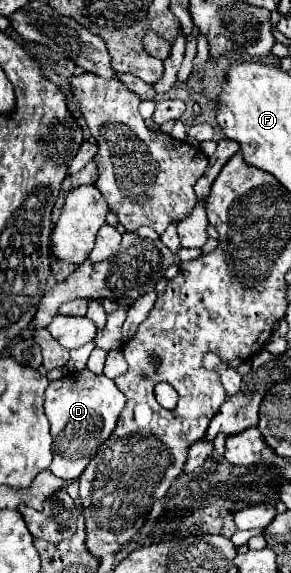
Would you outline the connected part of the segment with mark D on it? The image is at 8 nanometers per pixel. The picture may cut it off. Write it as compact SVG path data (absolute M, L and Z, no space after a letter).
M89 369L67 373L51 381L45 391L45 415L53 435L53 461L49 471L59 479L77 479L91 461L91 455L109 439L123 407L125 397L115 387L113 379L95 375Z

